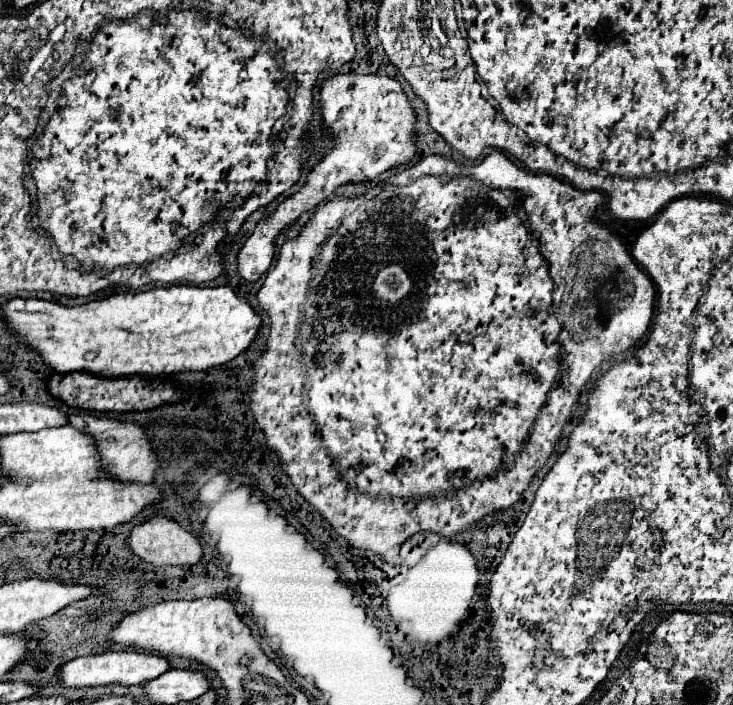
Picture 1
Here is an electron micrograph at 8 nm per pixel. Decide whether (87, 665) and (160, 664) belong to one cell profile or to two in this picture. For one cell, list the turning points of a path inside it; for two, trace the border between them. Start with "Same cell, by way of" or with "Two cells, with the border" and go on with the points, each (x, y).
Same cell, by way of (122, 675)

